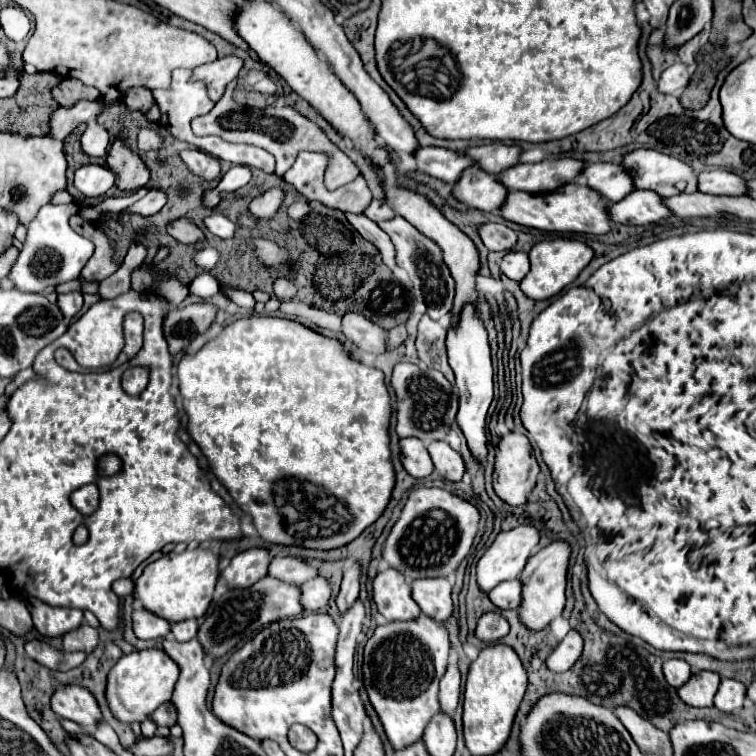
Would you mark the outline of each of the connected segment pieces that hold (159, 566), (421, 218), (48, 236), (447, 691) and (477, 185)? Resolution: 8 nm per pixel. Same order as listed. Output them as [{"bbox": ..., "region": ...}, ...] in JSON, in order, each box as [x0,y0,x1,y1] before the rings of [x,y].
[{"bbox":[132,548,218,624],"region":[[[188,548],[182,554],[170,552],[148,564],[142,576],[134,582],[132,596],[150,614],[164,618],[170,624],[176,624],[190,618],[202,618],[206,614],[216,580],[218,580],[218,556],[214,556],[210,550],[204,548],[194,550]]]},{"bbox":[372,166,480,328],"region":[[[372,166],[372,170],[378,174],[380,184],[382,184],[384,192],[386,192],[386,198],[388,198],[388,202],[392,202],[394,210],[396,210],[400,216],[404,216],[410,224],[414,224],[414,228],[416,228],[418,232],[422,232],[426,238],[430,238],[432,242],[436,242],[436,244],[440,246],[440,250],[442,250],[442,260],[446,262],[446,266],[448,266],[448,270],[450,270],[450,274],[452,274],[452,278],[454,278],[454,282],[456,282],[456,298],[454,298],[454,308],[452,308],[452,312],[450,312],[450,326],[456,328],[456,326],[458,326],[458,320],[460,320],[460,314],[462,314],[462,308],[464,308],[466,304],[472,304],[472,306],[478,304],[476,276],[478,276],[478,272],[480,272],[480,258],[478,258],[478,250],[476,250],[474,242],[472,242],[458,226],[454,226],[454,224],[434,206],[434,202],[432,202],[428,196],[424,196],[424,194],[420,194],[420,192],[416,192],[416,190],[408,190],[408,188],[398,186],[398,184],[388,184],[386,172],[384,172],[380,166]]]},{"bbox":[8,204,94,292],"region":[[[50,204],[50,206],[44,206],[38,212],[36,220],[30,222],[30,228],[26,234],[28,238],[24,240],[18,262],[14,264],[12,272],[8,274],[8,280],[12,280],[18,290],[42,292],[60,282],[76,280],[80,276],[84,264],[88,262],[88,258],[94,252],[94,244],[70,228],[68,218],[74,212],[78,212],[76,204],[58,204],[58,206]]]},{"bbox":[362,614,460,750],"region":[[[426,614],[406,622],[396,620],[376,626],[372,638],[366,642],[362,664],[364,686],[394,750],[418,742],[426,724],[438,714],[438,710],[442,710],[446,716],[454,716],[460,702],[460,670],[456,664],[448,666],[448,656],[448,630]]]},{"bbox":[454,166,508,212],"region":[[[474,166],[462,174],[462,182],[454,188],[454,196],[476,210],[496,212],[502,208],[508,188],[496,176],[488,174],[480,166]]]}]

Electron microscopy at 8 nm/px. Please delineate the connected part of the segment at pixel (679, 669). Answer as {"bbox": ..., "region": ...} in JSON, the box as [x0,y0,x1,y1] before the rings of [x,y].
{"bbox":[662,658,690,688],"region":[[[678,658],[666,660],[664,666],[662,666],[662,672],[664,672],[666,682],[674,688],[680,688],[690,678],[690,666],[684,660],[678,660]]]}

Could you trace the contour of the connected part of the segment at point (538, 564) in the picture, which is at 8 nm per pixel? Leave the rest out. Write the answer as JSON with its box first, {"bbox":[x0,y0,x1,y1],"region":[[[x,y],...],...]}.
{"bbox":[518,542,570,632],"region":[[[552,542],[544,548],[540,548],[532,558],[528,558],[522,574],[522,604],[518,608],[518,618],[522,626],[530,632],[544,630],[552,620],[556,620],[566,604],[566,570],[568,570],[568,558],[570,558],[570,546],[566,542]]]}

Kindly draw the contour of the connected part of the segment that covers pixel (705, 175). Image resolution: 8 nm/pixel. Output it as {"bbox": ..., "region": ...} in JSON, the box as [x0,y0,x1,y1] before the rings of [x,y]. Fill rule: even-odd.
{"bbox":[698,170,750,196],"region":[[[730,170],[700,172],[698,190],[706,194],[726,194],[726,196],[746,196],[750,192],[748,180]]]}

